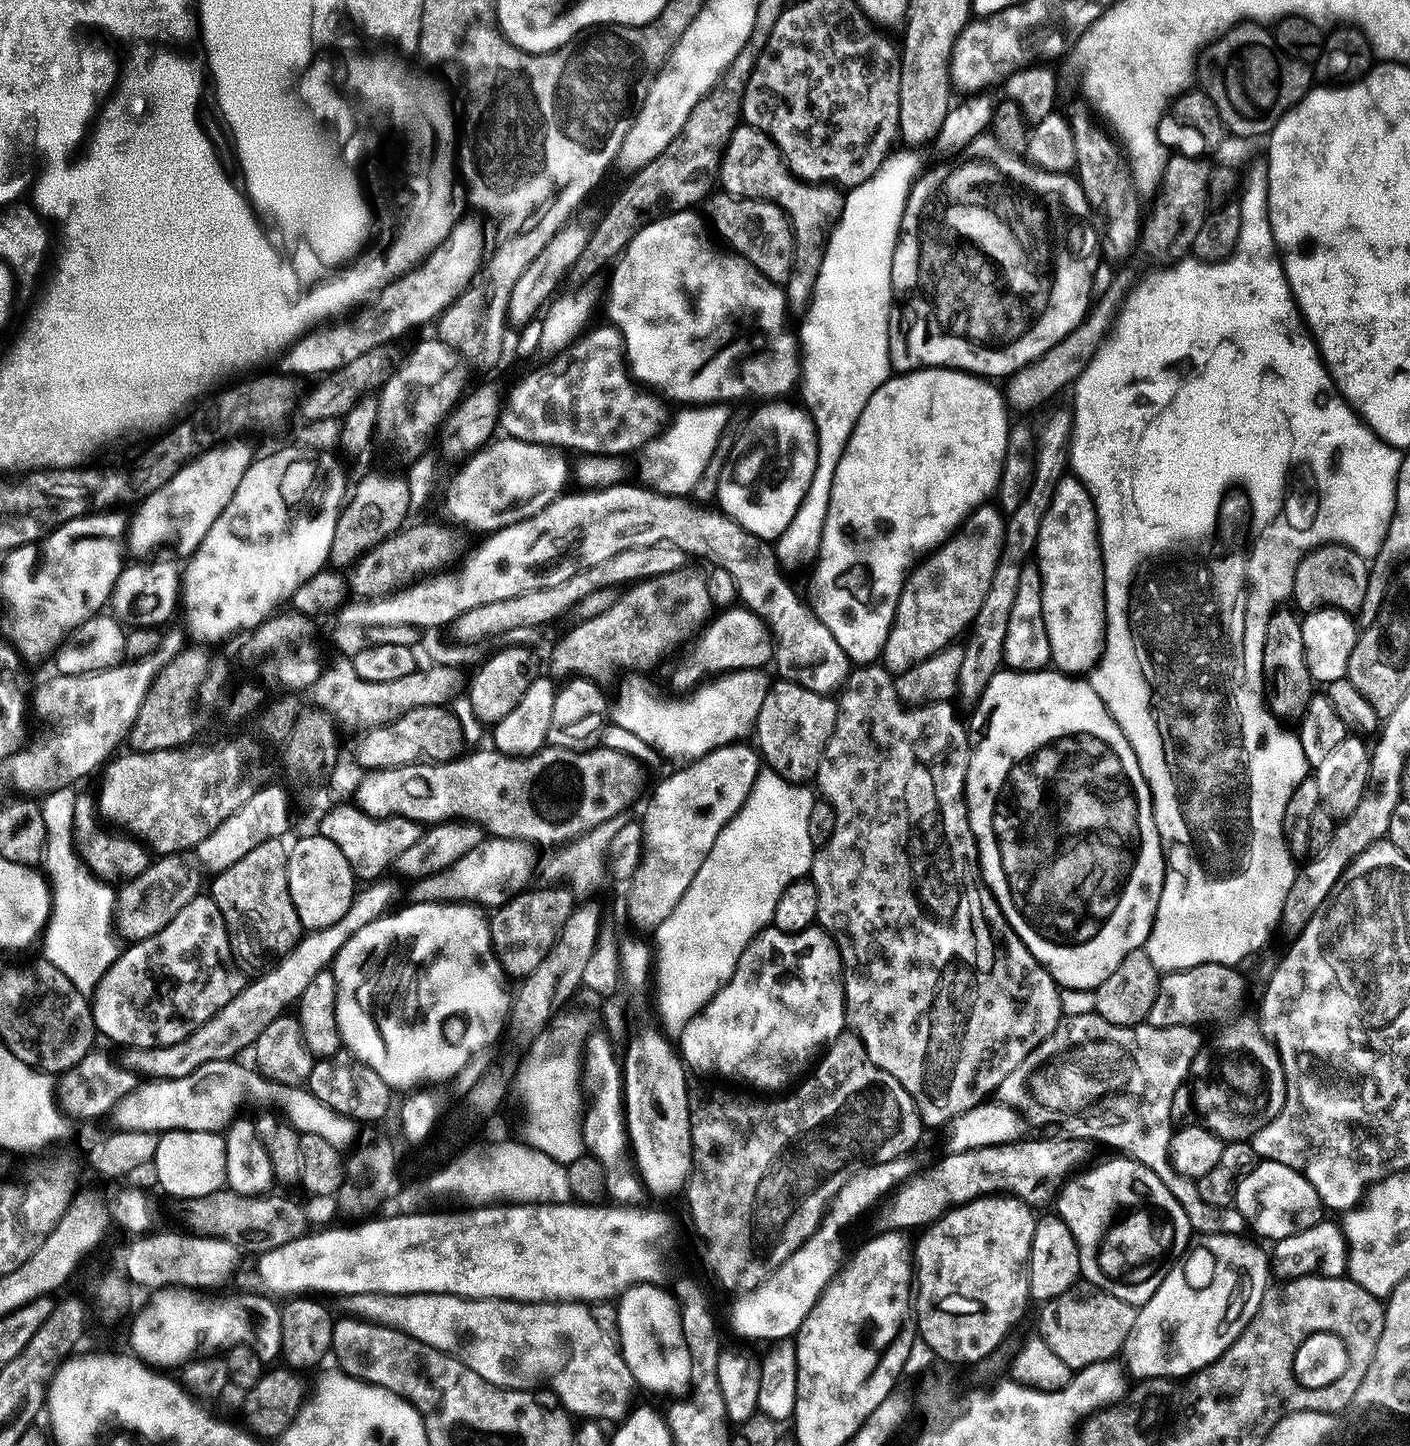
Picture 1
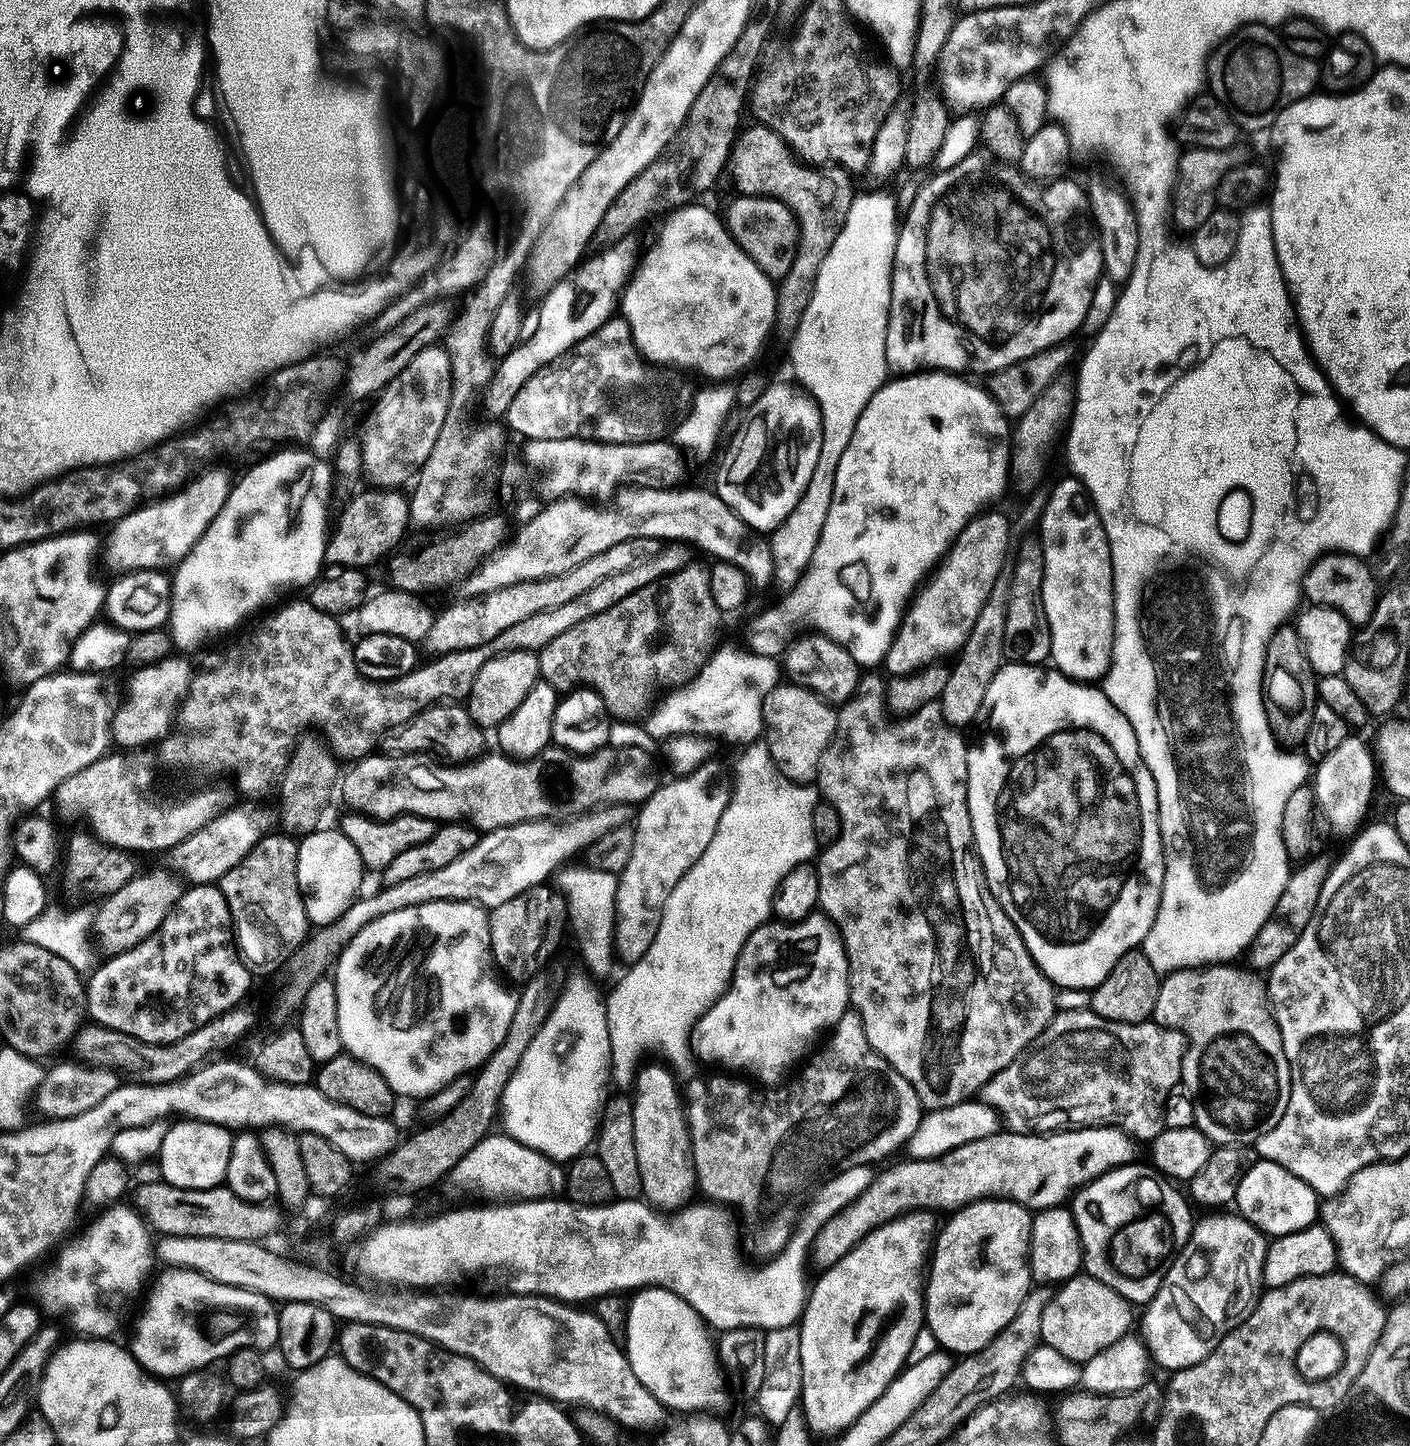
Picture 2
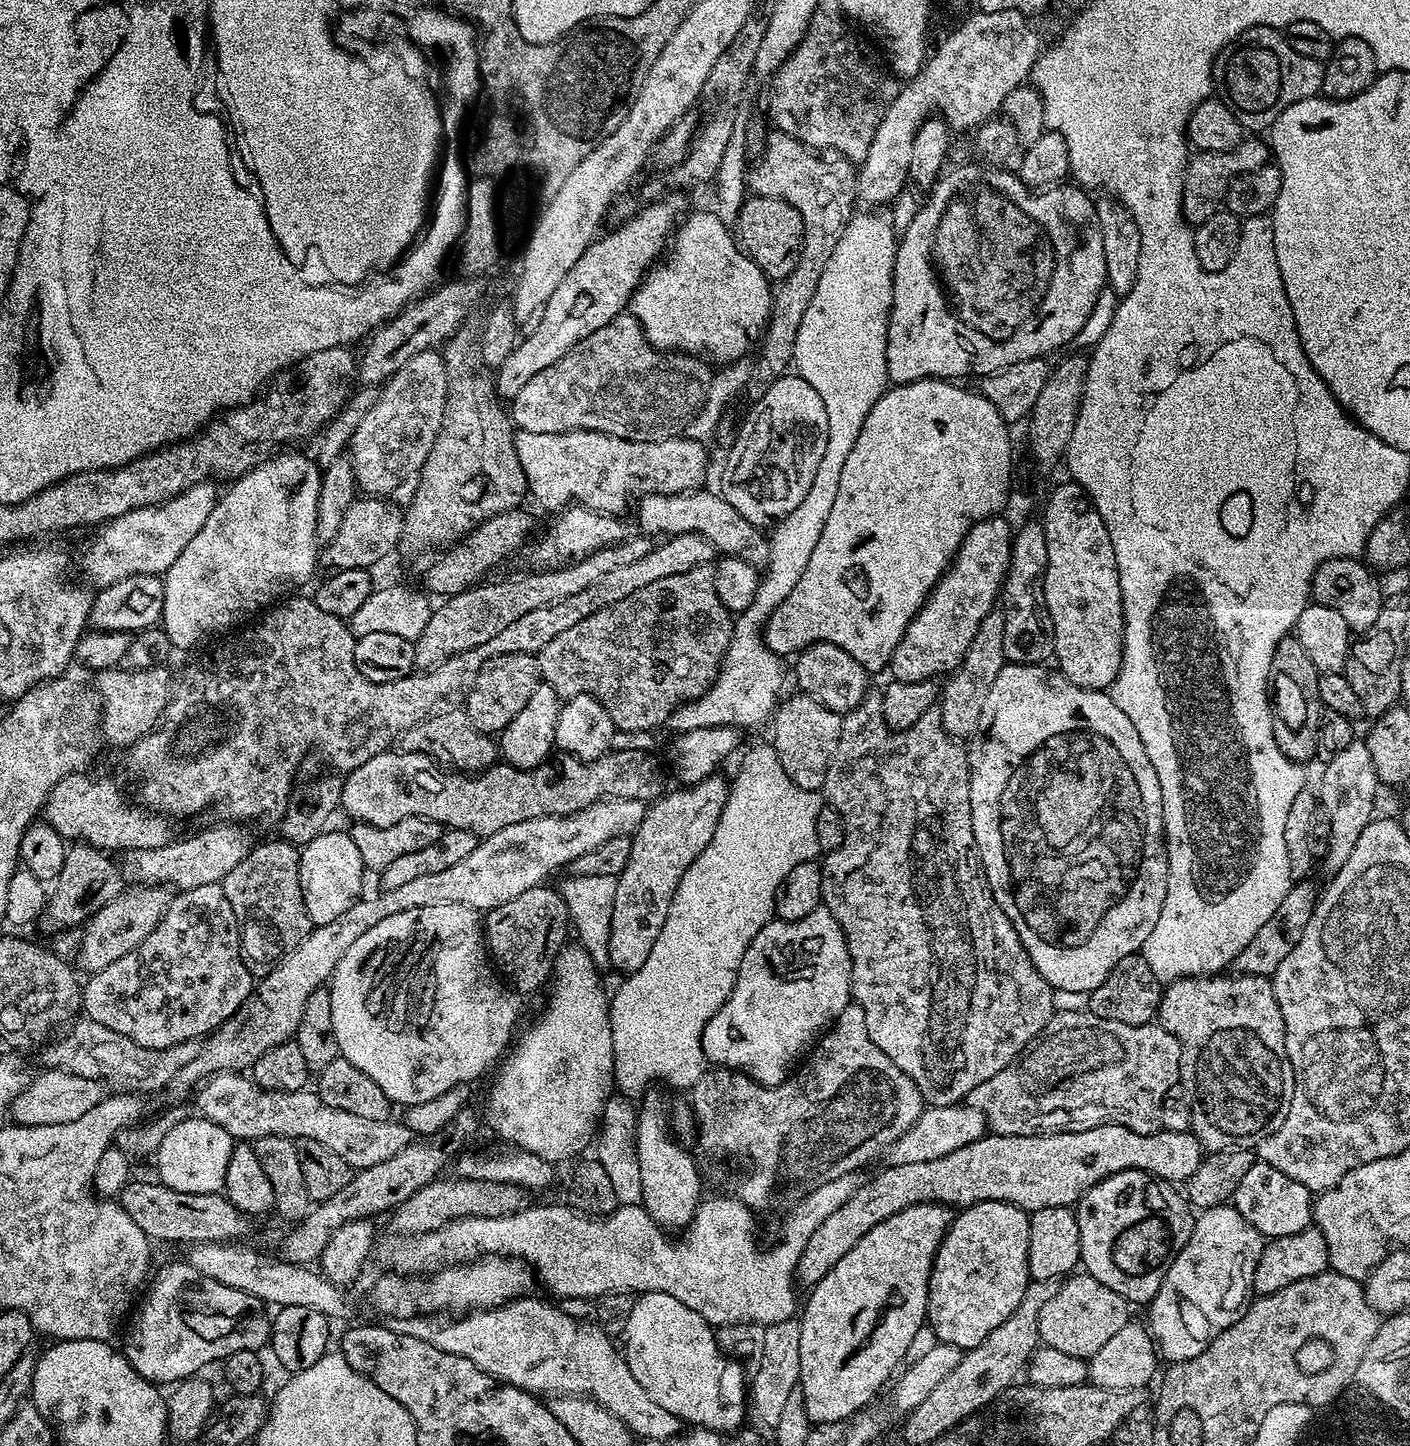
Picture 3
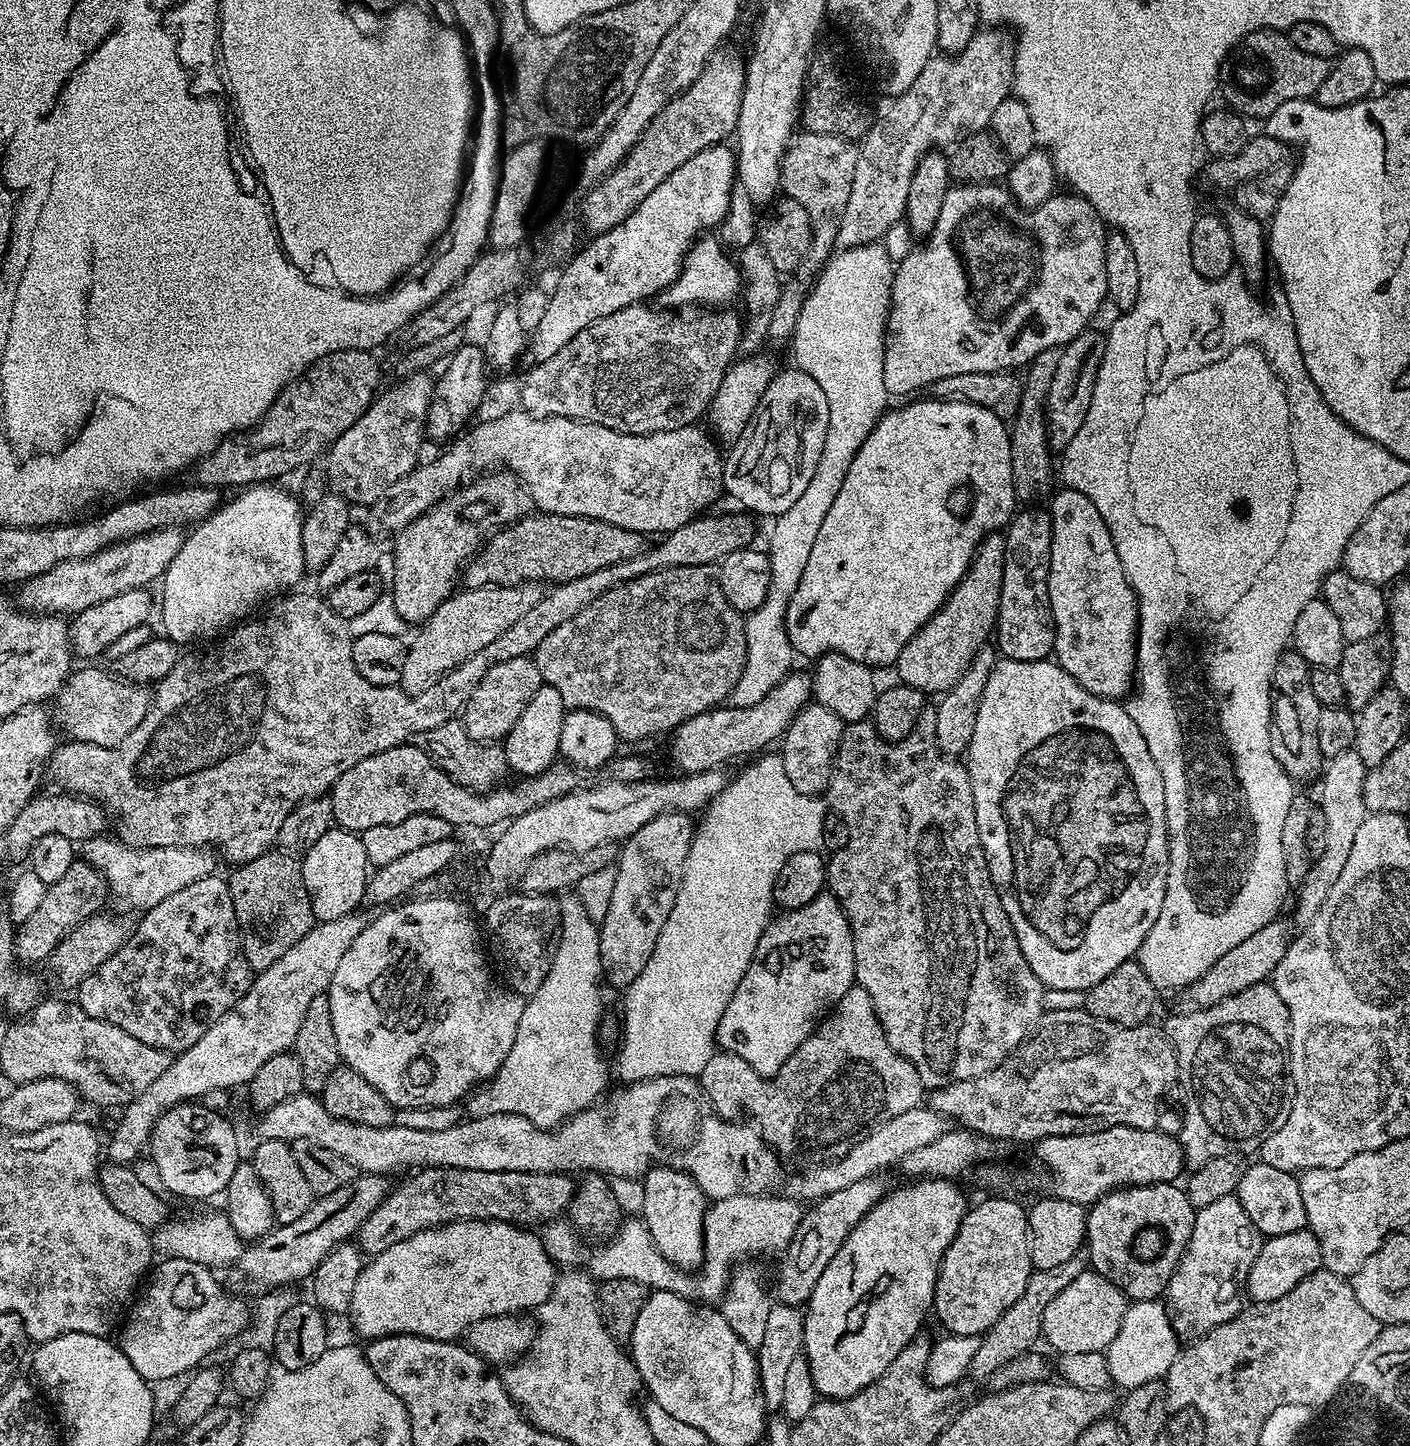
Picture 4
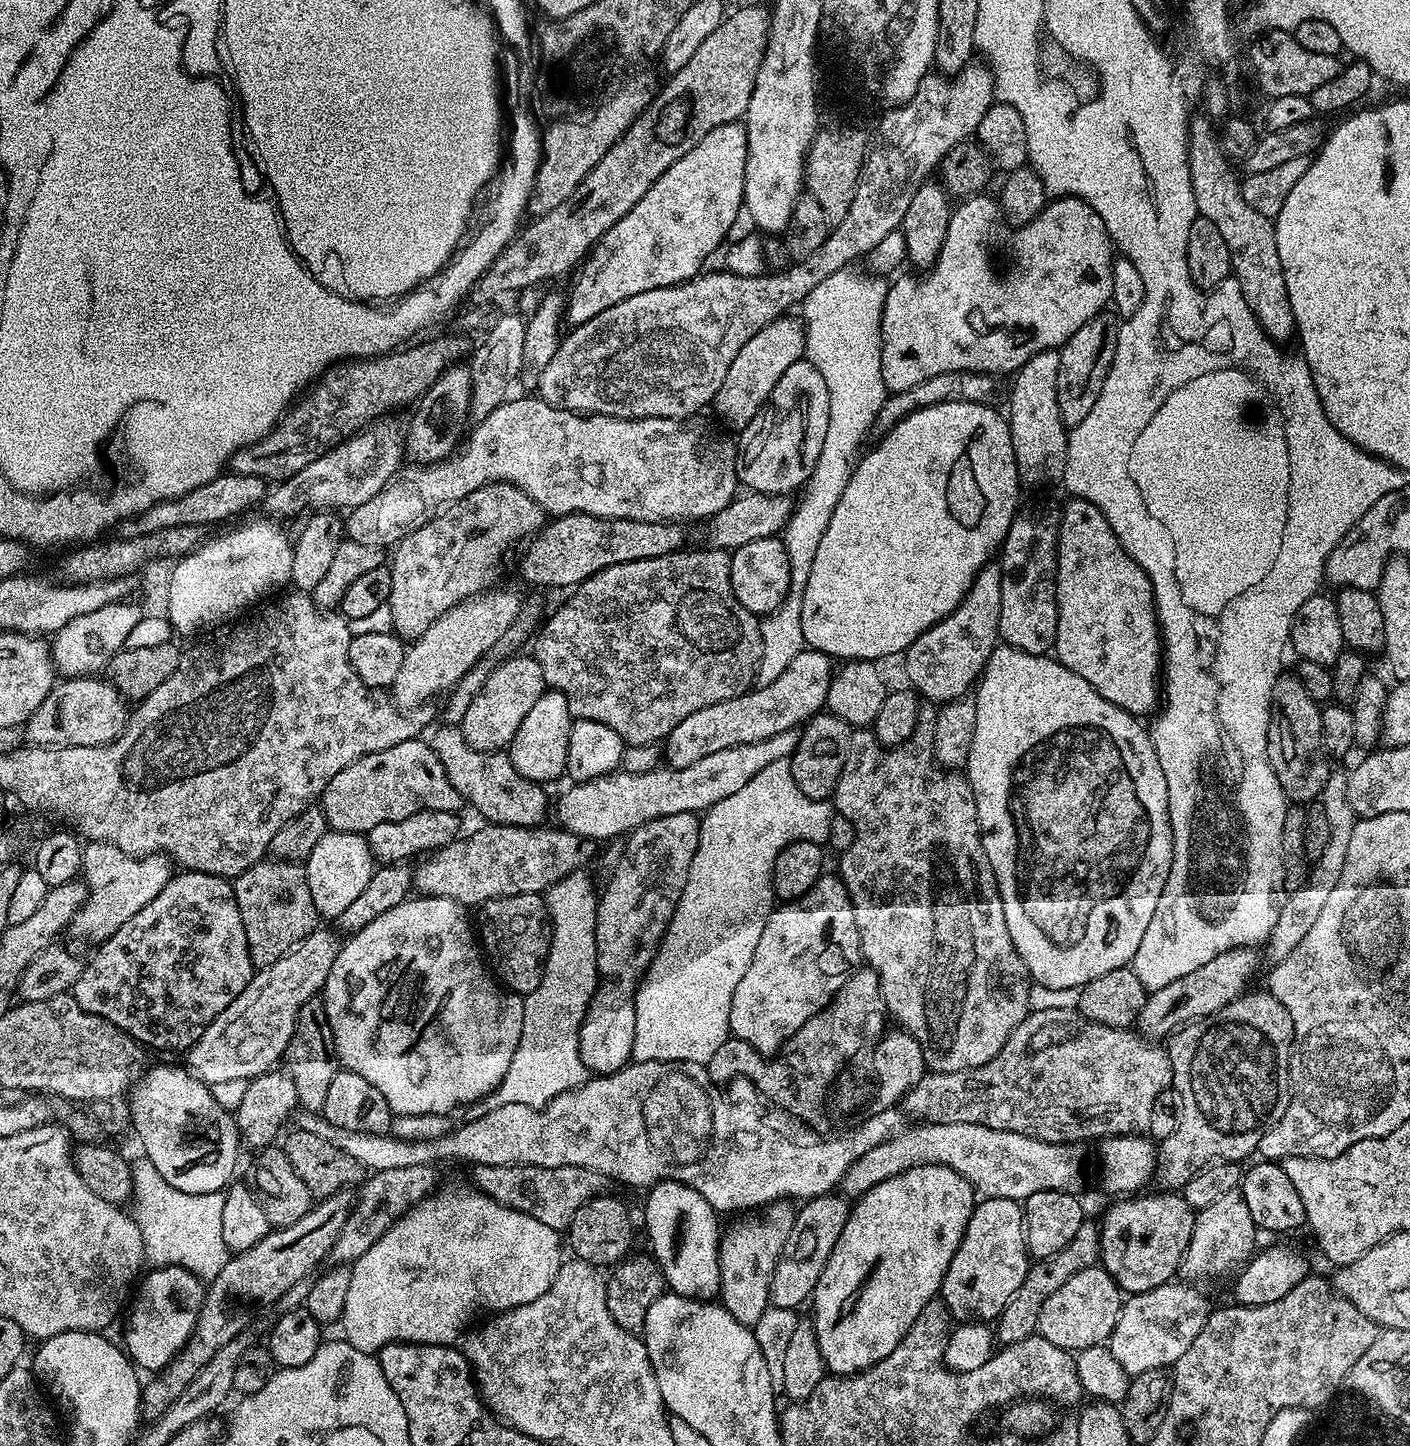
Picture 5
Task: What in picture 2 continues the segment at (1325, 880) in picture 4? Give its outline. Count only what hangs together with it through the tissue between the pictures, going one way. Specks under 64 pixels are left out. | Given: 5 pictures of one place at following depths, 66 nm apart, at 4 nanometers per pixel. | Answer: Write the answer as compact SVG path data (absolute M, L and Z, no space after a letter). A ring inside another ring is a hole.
M1349 735L1341 745L1319 761L1317 772L1315 769L1312 785L1315 790L1316 802L1321 815L1328 822L1329 831L1335 836L1353 837L1363 825L1363 818L1368 810L1374 782L1378 780L1378 766L1371 747L1356 738L1357 735Z

